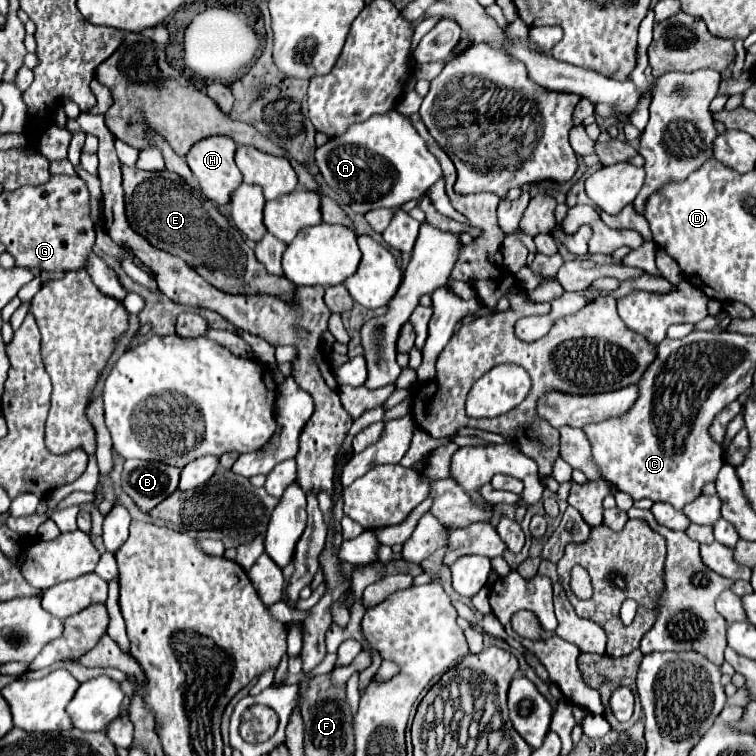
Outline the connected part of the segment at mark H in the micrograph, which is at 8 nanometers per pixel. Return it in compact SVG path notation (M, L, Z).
M211 136L205 140L199 140L193 148L189 148L189 152L185 154L185 160L193 172L193 176L197 178L199 190L213 202L217 204L227 204L231 198L233 188L237 188L243 182L243 176L239 172L239 168L235 166L233 154L237 150L237 144L225 136Z

